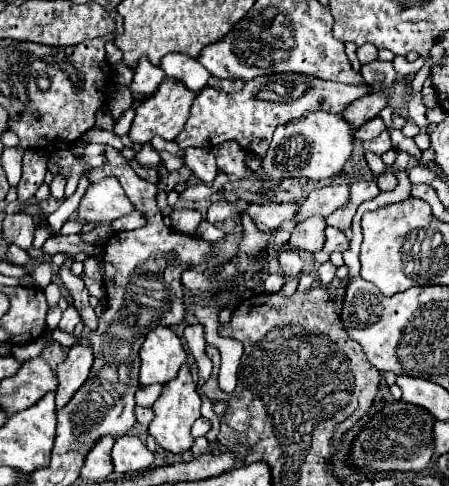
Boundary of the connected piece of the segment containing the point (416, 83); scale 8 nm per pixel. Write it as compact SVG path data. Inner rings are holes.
M429 55L425 59L424 66L420 69L419 73L415 75L415 77L412 80L412 96L416 95L423 87L423 84L425 82L425 79L427 79L429 74L429 68L433 66L433 61L431 59L431 55Z

